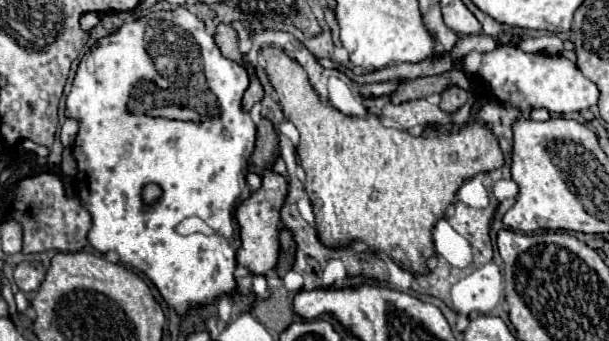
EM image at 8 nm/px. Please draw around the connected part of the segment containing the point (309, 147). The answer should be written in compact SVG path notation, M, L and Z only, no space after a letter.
M263 46L261 56L265 56L265 70L269 82L279 96L283 114L289 122L295 124L301 136L297 156L299 166L305 170L307 176L305 190L313 204L321 242L327 246L345 246L353 240L363 240L371 250L387 254L393 250L393 246L399 246L409 260L411 274L423 274L423 262L429 256L435 256L431 228L437 218L445 216L447 208L453 202L455 190L471 176L499 168L503 164L503 152L497 144L495 134L479 120L467 122L463 128L457 130L457 134L441 134L441 130L433 126L431 134L413 136L407 130L383 126L381 120L371 112L363 118L347 116L319 98L319 94L309 84L309 78L301 64L289 58L283 50L275 46Z

